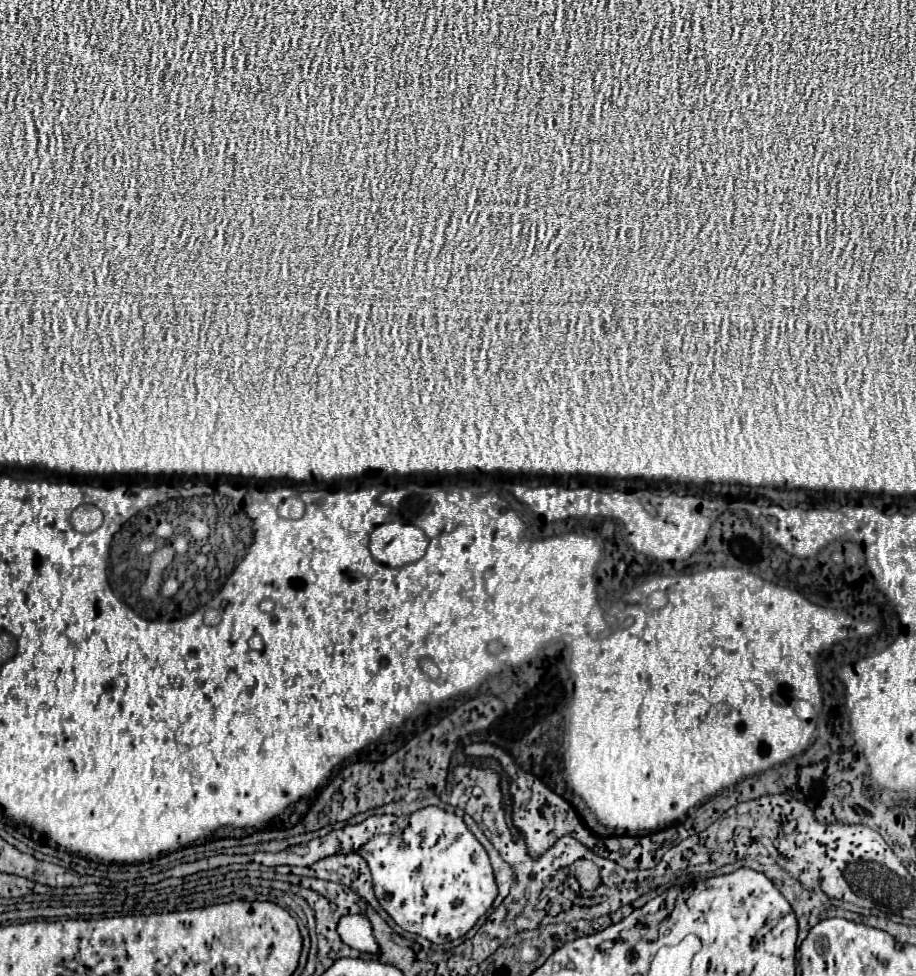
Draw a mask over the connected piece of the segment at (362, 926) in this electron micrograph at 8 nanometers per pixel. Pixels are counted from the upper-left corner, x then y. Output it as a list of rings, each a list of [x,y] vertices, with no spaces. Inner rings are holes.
[[[346,914],[338,922],[338,934],[344,944],[360,950],[360,952],[378,952],[378,944],[372,936],[372,924],[364,914]]]

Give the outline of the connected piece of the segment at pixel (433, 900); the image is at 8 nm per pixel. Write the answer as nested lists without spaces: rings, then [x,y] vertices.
[[[430,806],[422,808],[408,816],[370,816],[360,824],[344,826],[340,830],[332,830],[330,834],[316,838],[304,846],[302,854],[294,854],[292,850],[282,850],[276,854],[256,852],[252,862],[264,866],[310,866],[332,854],[360,854],[374,876],[374,894],[380,906],[392,916],[392,920],[406,932],[420,934],[422,938],[434,944],[446,944],[456,938],[462,938],[480,916],[488,912],[494,898],[498,896],[494,874],[488,862],[488,854],[482,844],[474,838],[474,834],[466,828],[464,820],[456,814],[450,814],[442,808]]]

